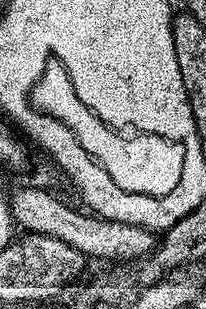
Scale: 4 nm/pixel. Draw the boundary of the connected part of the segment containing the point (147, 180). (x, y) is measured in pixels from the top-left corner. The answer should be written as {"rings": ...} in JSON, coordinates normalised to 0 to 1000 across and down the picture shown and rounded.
{"rings":[[[238,207],[238,233],[199,246],[199,272],[180,272],[165,324],[248,382],[286,382],[325,421],[383,447],[383,472],[519,550],[558,602],[636,628],[694,628],[699,634],[806,634],[850,615],[869,576],[888,563],[888,524],[879,521],[879,479],[840,479],[840,466],[801,466],[801,453],[568,453],[549,427],[510,427],[393,337],[374,337],[374,311],[354,311],[354,285],[335,285],[335,259],[316,259],[316,233],[277,220],[277,207]]]}

